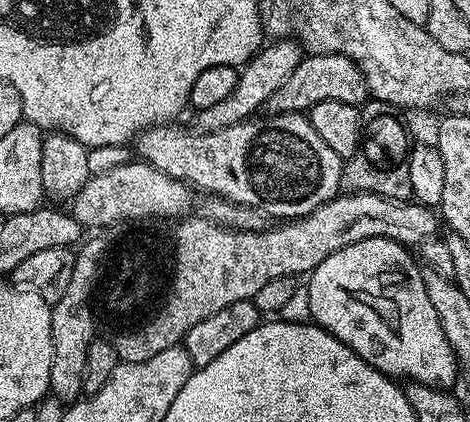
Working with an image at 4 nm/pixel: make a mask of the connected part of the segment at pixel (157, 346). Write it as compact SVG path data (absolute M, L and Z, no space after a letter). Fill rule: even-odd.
M367 192L339 194L333 200L324 202L319 208L312 210L308 216L279 224L282 224L279 228L267 226L260 232L245 232L243 228L227 228L225 224L213 228L210 224L201 221L186 224L180 234L178 276L174 282L173 295L170 296L169 304L158 319L146 327L145 331L112 340L119 361L123 364L148 362L148 358L160 354L160 350L179 347L185 341L188 330L196 326L196 322L204 322L204 318L212 318L216 310L224 310L224 306L232 306L232 302L253 300L256 290L263 288L267 282L273 282L275 278L305 277L313 272L316 266L320 266L324 258L336 254L336 250L344 250L344 246L352 246L368 238L388 238L395 240L397 244L420 246L425 240L437 237L440 232L438 231L440 220L433 207L417 202L389 200Z

